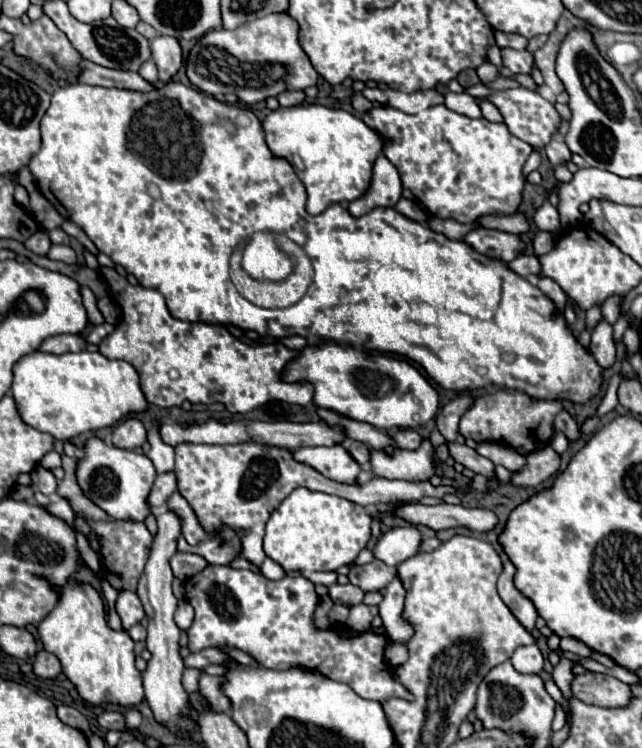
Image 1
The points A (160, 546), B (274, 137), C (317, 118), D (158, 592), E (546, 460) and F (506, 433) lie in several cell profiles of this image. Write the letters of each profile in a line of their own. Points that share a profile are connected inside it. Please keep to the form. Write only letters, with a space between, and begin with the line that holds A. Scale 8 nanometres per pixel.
A D
B C
E
F

